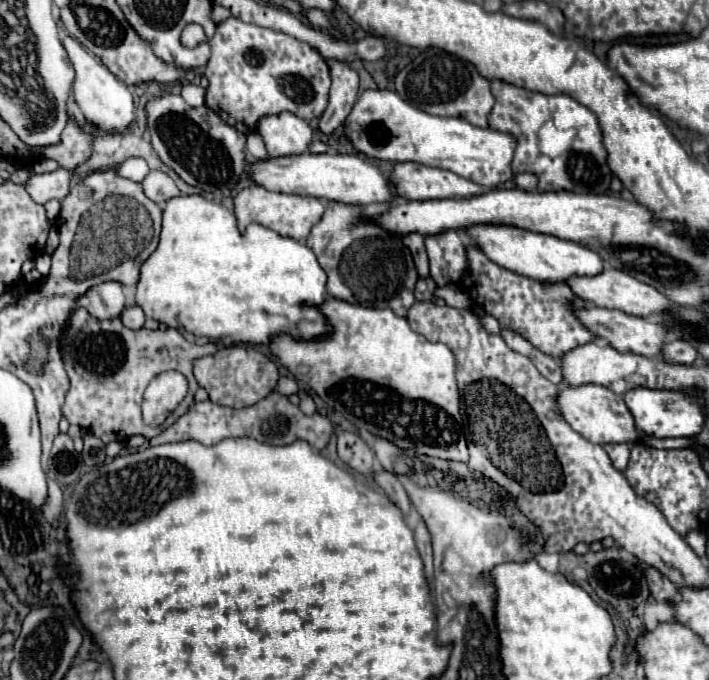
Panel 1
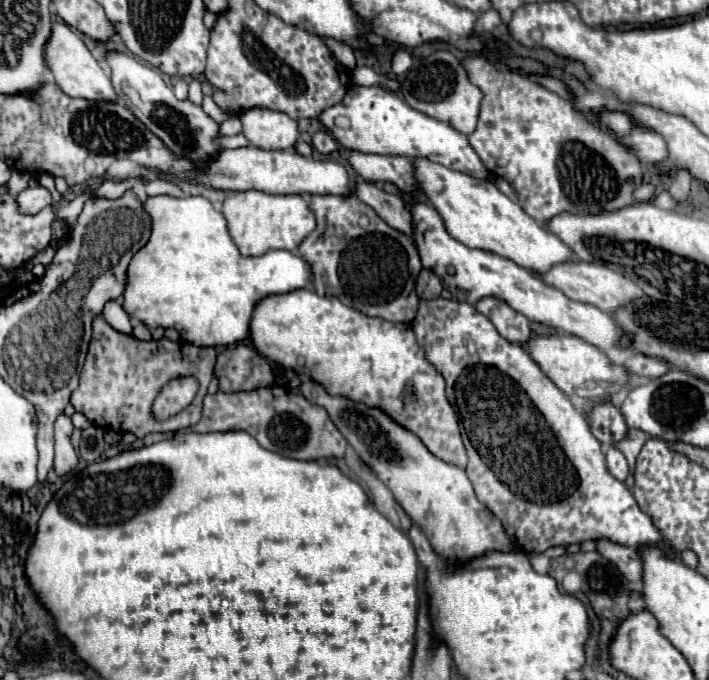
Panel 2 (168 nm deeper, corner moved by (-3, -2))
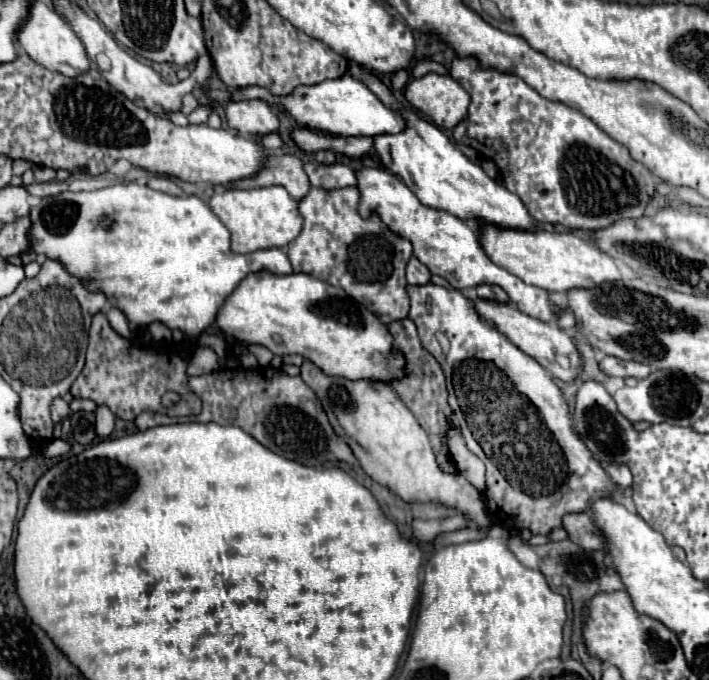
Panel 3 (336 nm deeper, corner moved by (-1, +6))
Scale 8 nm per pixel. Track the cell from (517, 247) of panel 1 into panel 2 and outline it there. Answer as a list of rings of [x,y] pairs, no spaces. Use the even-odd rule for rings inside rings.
[[[422,156],[412,158],[412,168],[420,190],[444,220],[448,234],[462,244],[494,252],[534,272],[546,272],[558,262],[572,260],[570,248],[556,234],[542,228],[488,180],[478,180],[464,172],[450,170]]]

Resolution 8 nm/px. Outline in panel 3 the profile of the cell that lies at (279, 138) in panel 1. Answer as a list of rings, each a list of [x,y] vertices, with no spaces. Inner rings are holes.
[[[244,100],[226,104],[226,118],[228,126],[240,132],[242,136],[262,138],[272,132],[278,132],[280,128],[278,116],[262,100]]]

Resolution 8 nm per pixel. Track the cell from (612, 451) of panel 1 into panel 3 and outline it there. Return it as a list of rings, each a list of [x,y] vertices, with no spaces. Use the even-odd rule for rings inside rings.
[[[610,464],[610,466],[606,468],[606,472],[610,474],[610,478],[612,478],[622,490],[626,490],[626,488],[632,484],[632,472],[630,472],[630,468],[626,468],[624,464]]]

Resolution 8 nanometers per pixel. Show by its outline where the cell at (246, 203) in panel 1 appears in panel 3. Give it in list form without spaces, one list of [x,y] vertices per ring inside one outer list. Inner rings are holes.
[[[266,186],[266,188],[250,188],[250,190],[224,188],[212,196],[210,208],[230,230],[232,252],[236,254],[248,254],[272,246],[284,248],[300,234],[304,222],[298,212],[298,202],[282,186]]]

